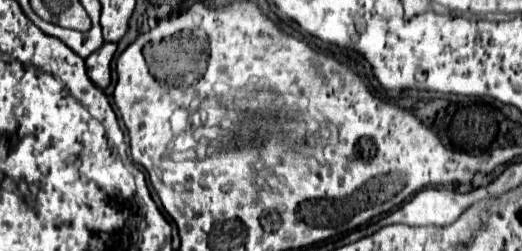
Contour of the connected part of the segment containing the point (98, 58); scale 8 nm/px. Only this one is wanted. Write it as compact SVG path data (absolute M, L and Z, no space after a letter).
M104 43L90 55L90 59L86 59L86 69L90 71L88 77L100 89L106 89L110 85L110 61L114 51L116 51L114 43Z

